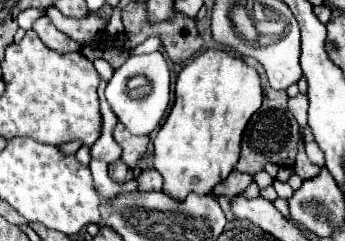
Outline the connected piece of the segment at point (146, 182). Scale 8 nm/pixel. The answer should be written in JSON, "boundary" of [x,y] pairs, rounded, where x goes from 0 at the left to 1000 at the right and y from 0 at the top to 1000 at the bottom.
{"boundary":[[[429,701],[429,710],[412,710],[400,734],[400,784],[406,793],[470,793],[470,734],[452,701]]]}

